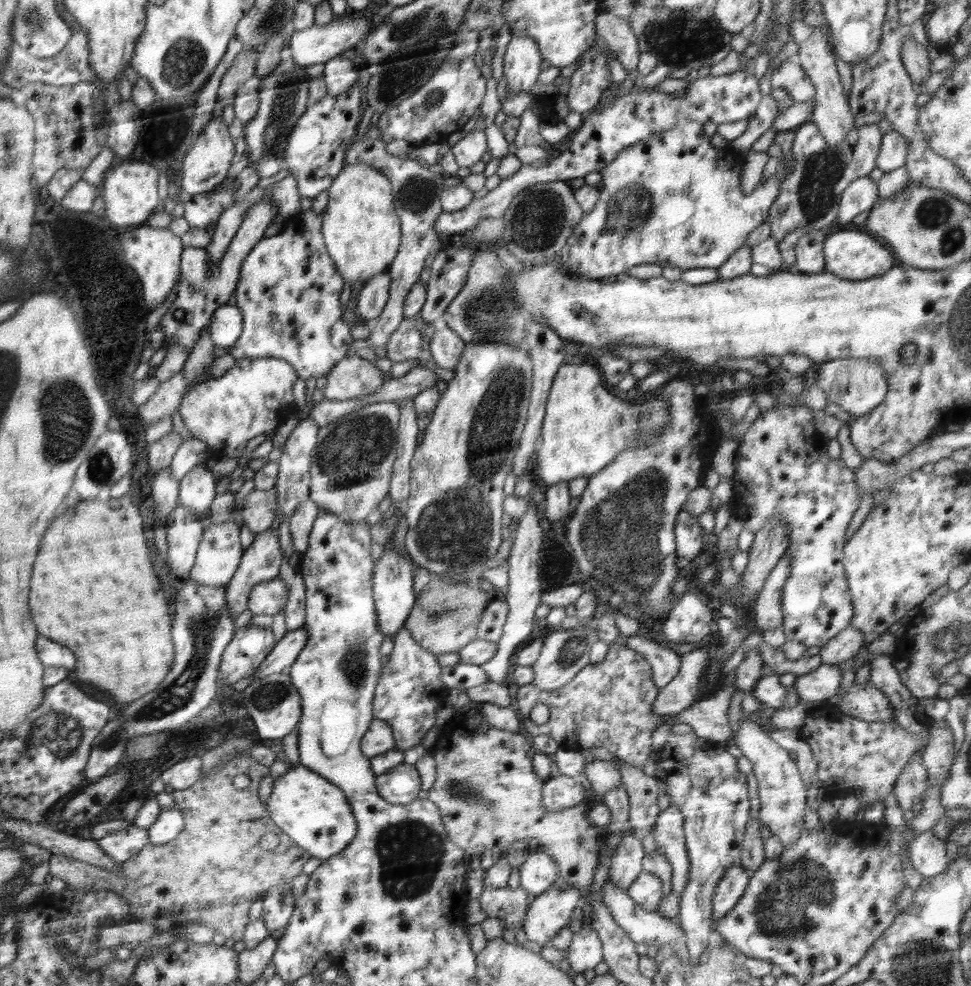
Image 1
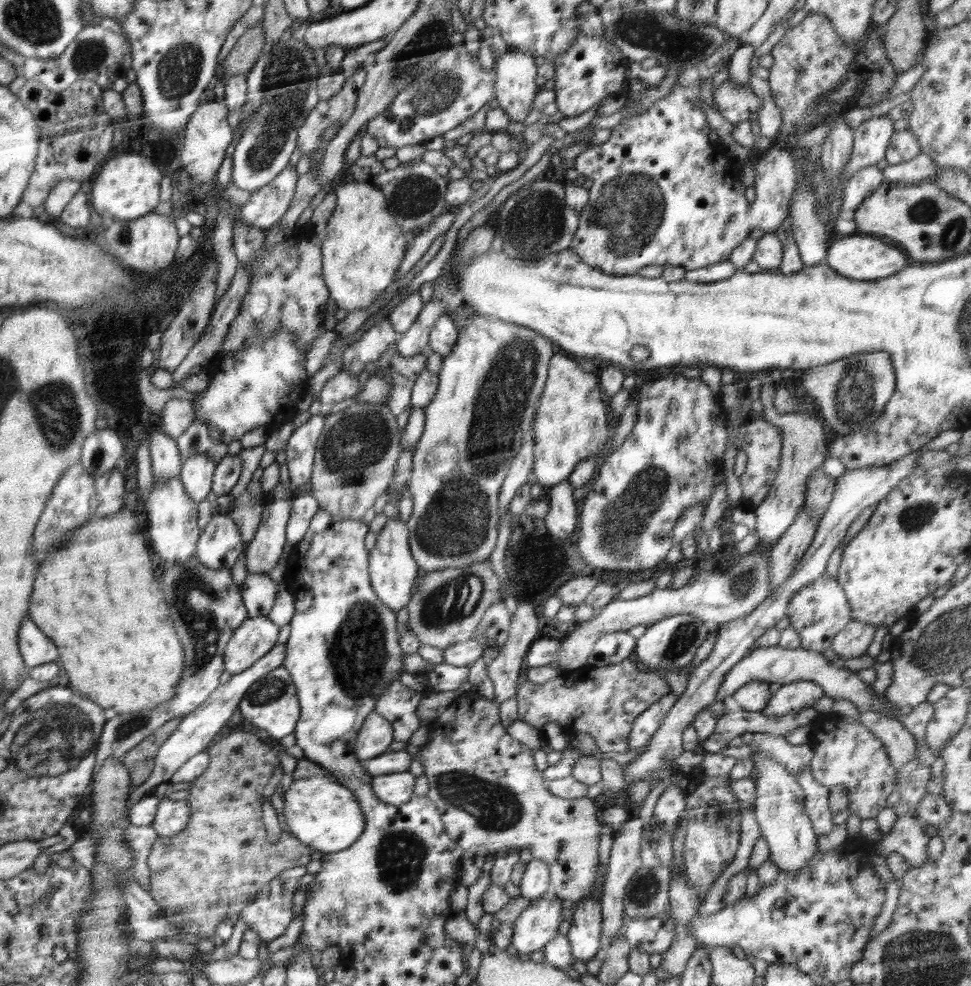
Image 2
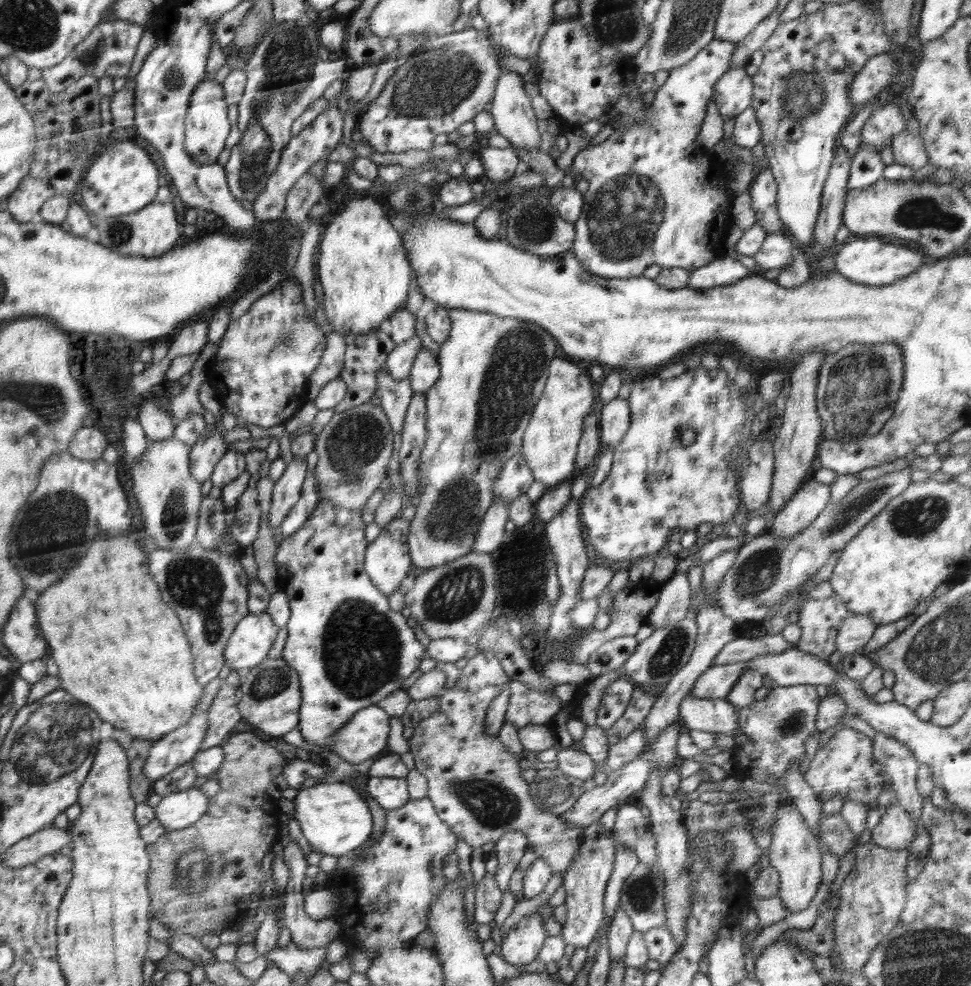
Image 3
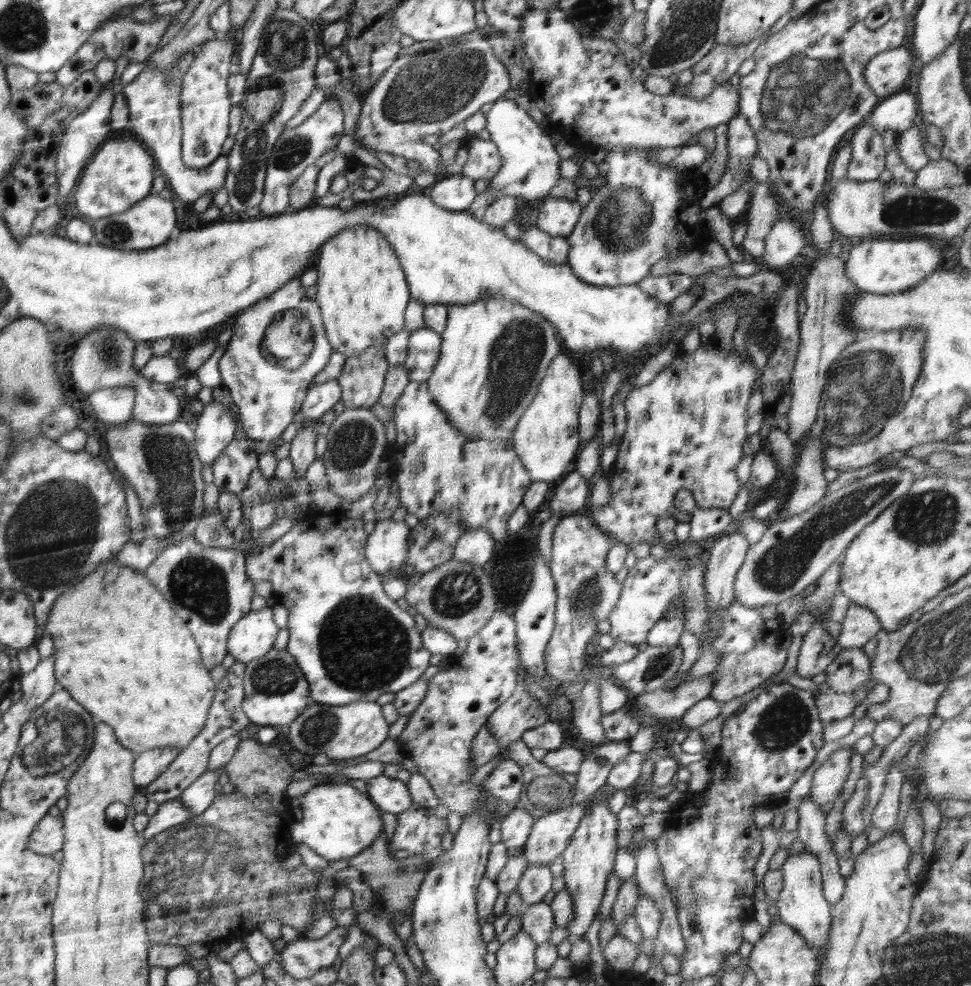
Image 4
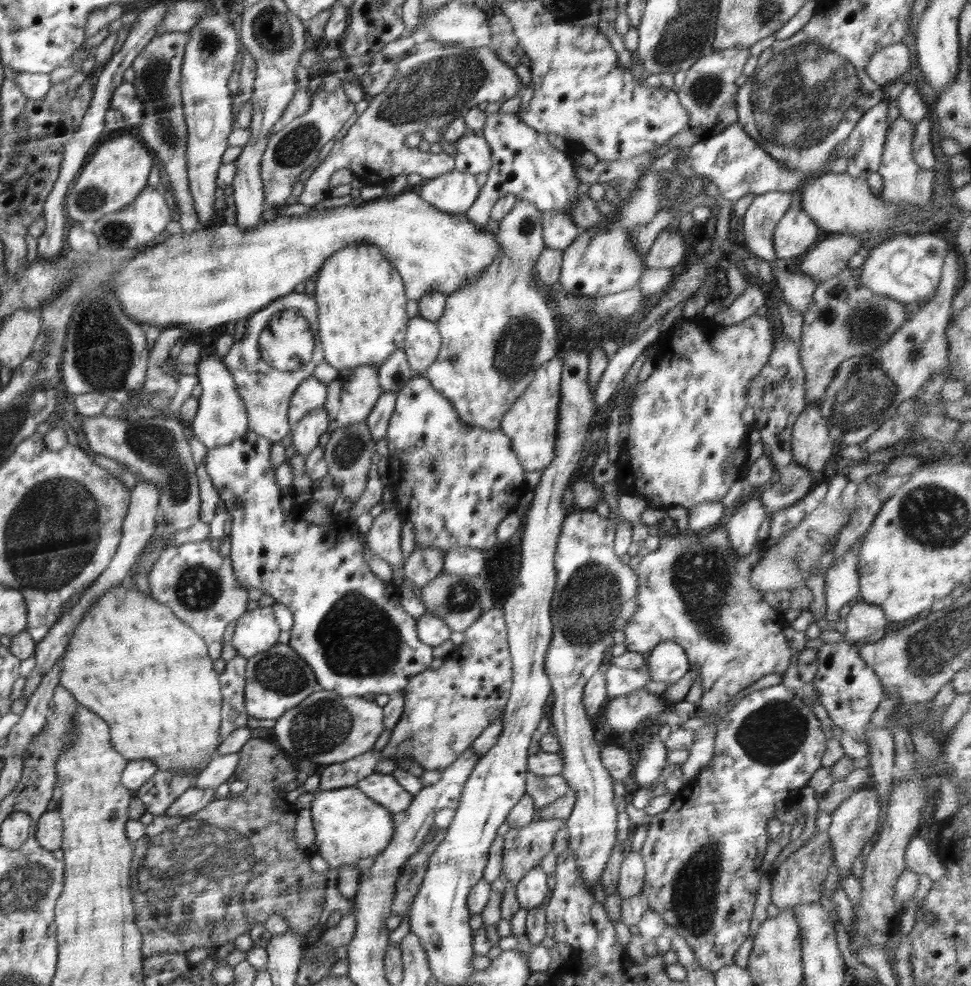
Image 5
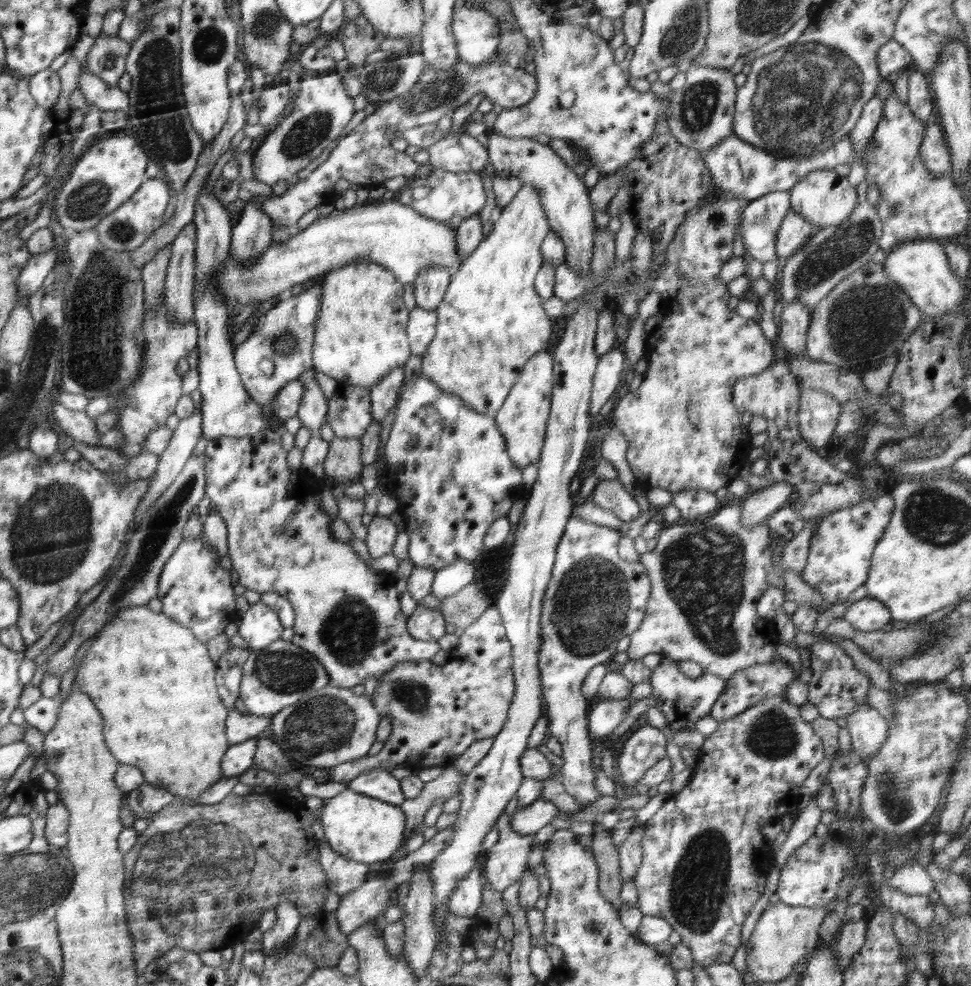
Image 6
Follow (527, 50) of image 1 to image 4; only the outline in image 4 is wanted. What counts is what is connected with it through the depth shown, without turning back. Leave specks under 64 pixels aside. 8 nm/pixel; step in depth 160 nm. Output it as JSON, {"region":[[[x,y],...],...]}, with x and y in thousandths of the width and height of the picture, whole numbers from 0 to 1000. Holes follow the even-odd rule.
{"region":[[[519,98],[507,105],[507,111],[501,116],[501,125],[499,134],[505,135],[506,144],[511,147],[517,161],[515,172],[504,183],[502,193],[517,196],[517,200],[543,203],[550,209],[566,200],[568,191],[578,181],[578,161],[564,133],[556,130],[544,114],[531,106],[530,101]]]}

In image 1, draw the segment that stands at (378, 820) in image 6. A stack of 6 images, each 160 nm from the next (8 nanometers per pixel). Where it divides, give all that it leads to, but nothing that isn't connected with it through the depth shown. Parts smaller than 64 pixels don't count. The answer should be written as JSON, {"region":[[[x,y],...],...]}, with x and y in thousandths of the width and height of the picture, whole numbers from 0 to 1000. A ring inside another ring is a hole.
{"region":[[[309,775],[300,777],[281,795],[275,824],[292,847],[331,873],[352,864],[367,848],[368,838],[354,803],[333,787]]]}

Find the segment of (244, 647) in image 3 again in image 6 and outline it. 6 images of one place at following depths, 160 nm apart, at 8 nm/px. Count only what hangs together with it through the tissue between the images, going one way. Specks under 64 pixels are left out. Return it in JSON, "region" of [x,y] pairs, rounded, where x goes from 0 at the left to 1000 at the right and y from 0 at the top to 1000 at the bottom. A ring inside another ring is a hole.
{"region":[[[269,611],[257,614],[246,631],[246,643],[255,653],[255,658],[270,658],[288,648],[291,635],[286,623]]]}

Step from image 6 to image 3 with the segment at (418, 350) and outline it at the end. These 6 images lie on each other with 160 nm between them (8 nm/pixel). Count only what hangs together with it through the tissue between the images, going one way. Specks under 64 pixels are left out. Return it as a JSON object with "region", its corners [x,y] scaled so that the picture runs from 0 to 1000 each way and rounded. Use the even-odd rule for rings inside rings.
{"region":[[[443,353],[433,354],[424,368],[421,386],[426,399],[438,400],[453,381],[450,360]]]}

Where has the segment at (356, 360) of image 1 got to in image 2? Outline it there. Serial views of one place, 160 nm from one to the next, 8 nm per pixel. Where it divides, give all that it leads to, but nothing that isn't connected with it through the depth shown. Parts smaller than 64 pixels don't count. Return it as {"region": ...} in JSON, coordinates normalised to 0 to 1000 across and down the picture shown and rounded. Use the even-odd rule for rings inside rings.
{"region":[[[351,373],[344,382],[333,390],[329,399],[329,406],[333,416],[341,413],[346,408],[365,403],[370,394],[369,381]]]}

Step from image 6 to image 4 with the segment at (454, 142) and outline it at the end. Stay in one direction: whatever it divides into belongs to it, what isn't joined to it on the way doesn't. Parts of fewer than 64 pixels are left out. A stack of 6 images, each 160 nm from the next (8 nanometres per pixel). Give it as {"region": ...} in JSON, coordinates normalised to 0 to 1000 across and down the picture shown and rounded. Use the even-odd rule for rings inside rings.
{"region":[[[495,138],[483,146],[478,146],[482,152],[482,162],[475,176],[489,184],[494,181],[505,183],[514,172],[517,161],[511,147]]]}

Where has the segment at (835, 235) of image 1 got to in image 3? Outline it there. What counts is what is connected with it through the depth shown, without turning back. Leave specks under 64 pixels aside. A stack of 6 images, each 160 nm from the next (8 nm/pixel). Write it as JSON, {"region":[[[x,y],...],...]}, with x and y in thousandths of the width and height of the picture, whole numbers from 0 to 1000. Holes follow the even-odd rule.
{"region":[[[884,241],[861,249],[860,275],[884,288],[910,290],[929,284],[954,267],[952,259],[935,251],[910,246],[904,241]]]}

